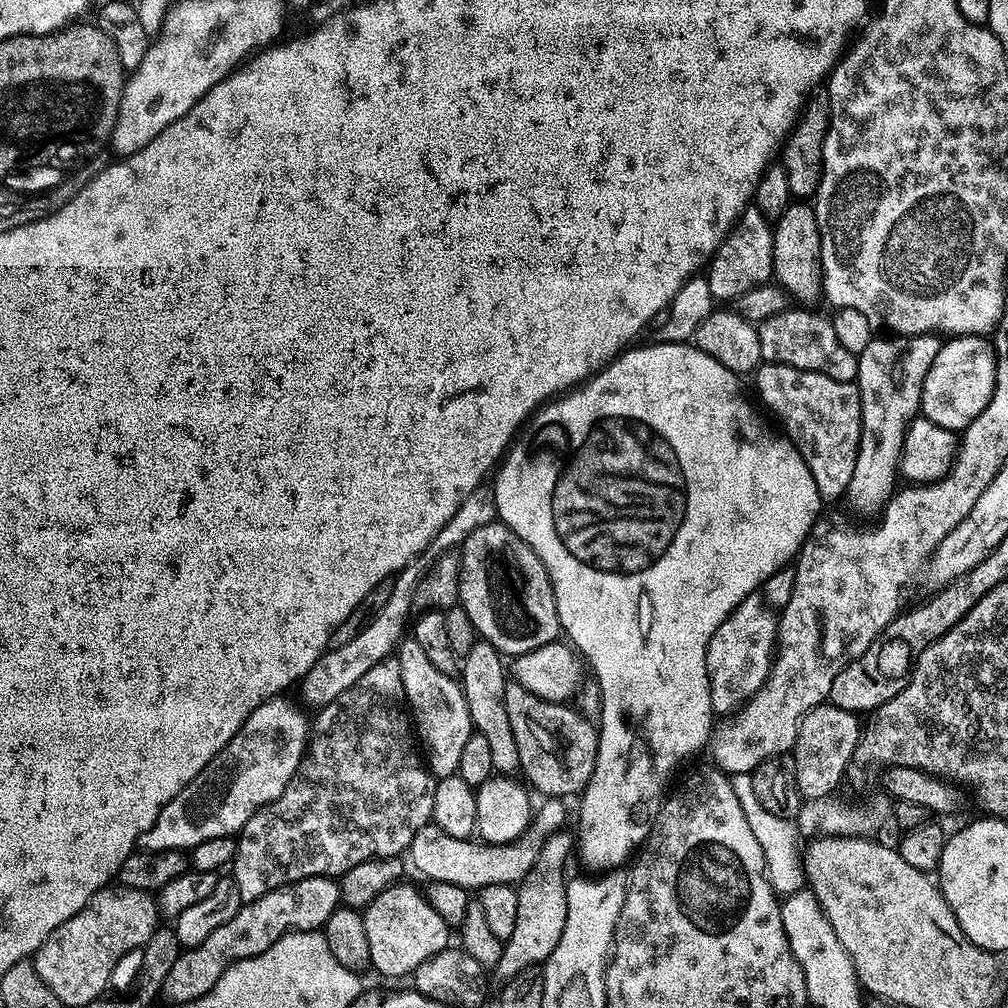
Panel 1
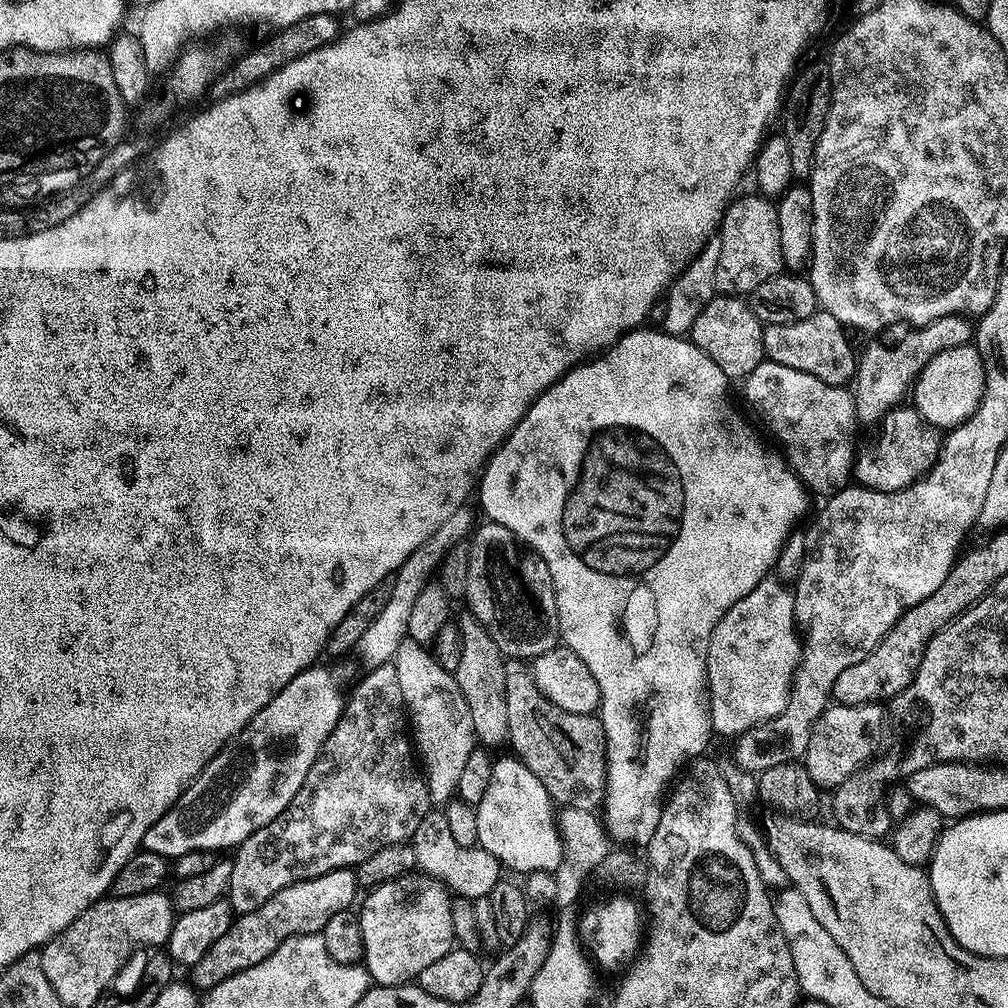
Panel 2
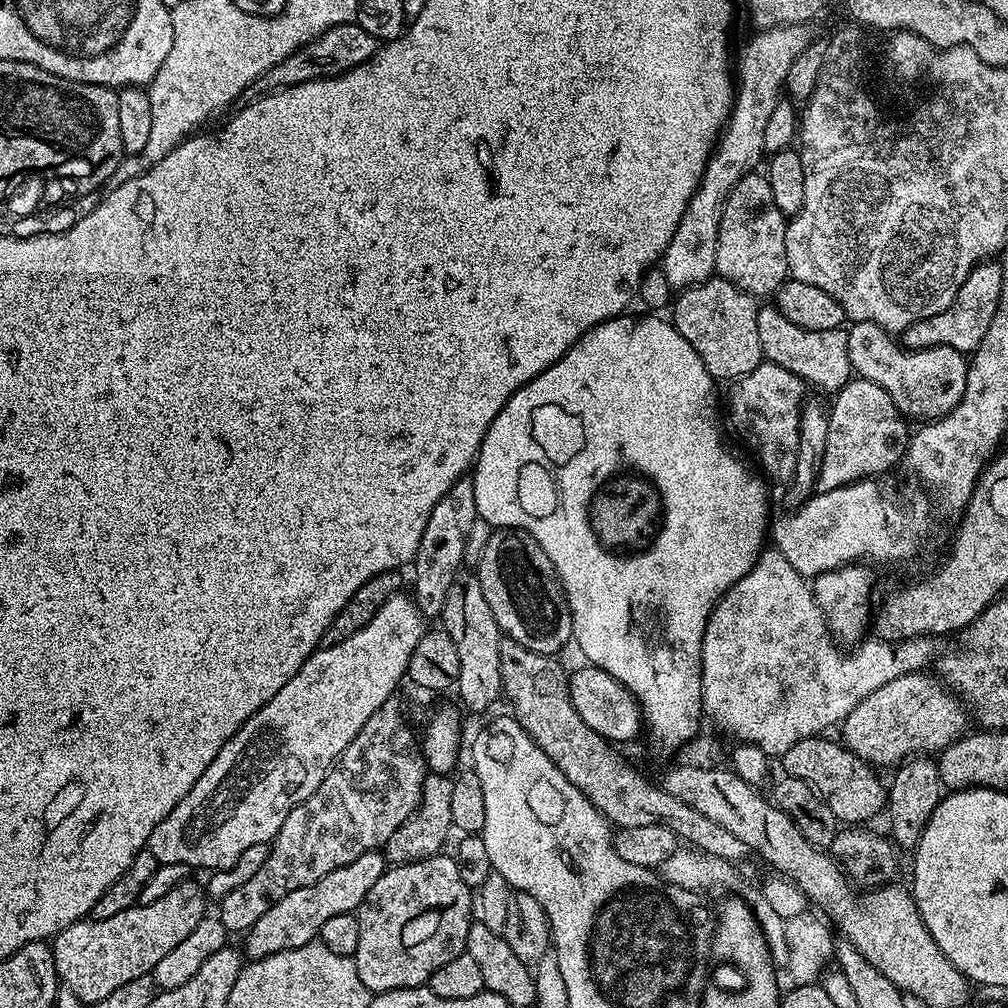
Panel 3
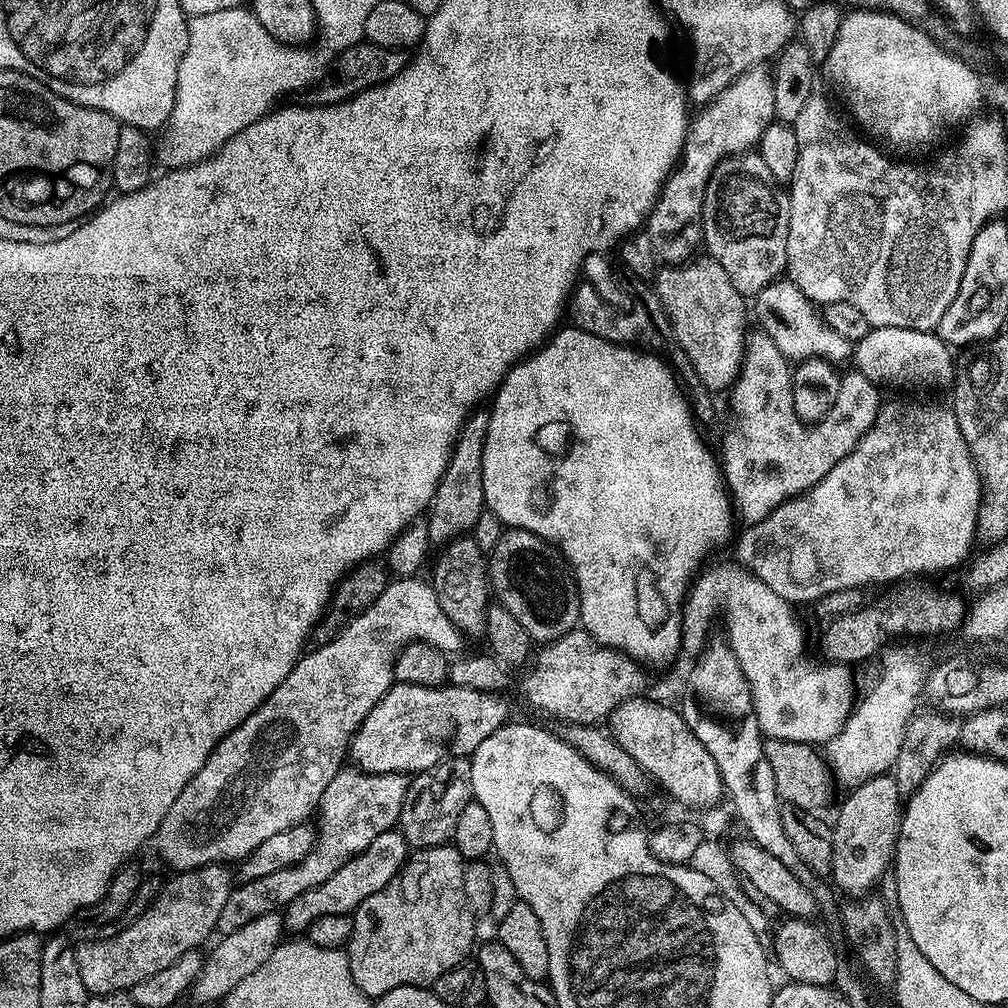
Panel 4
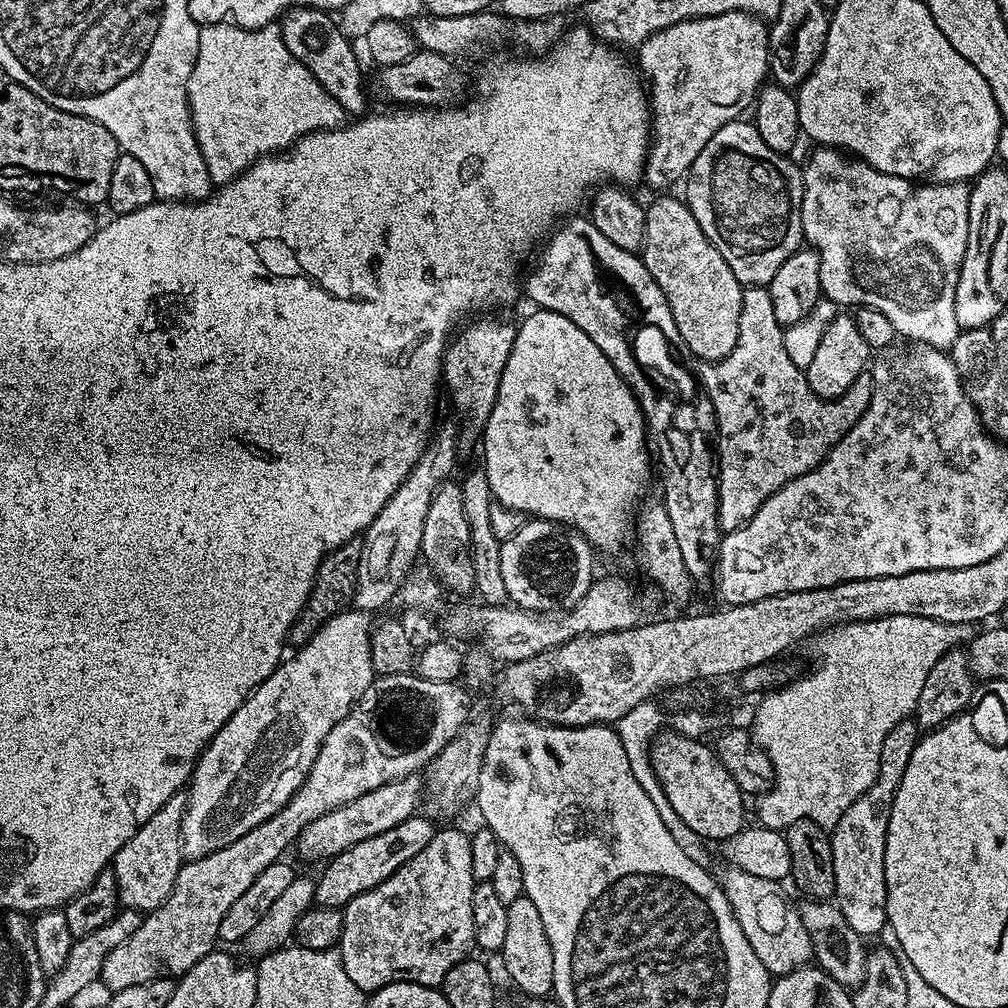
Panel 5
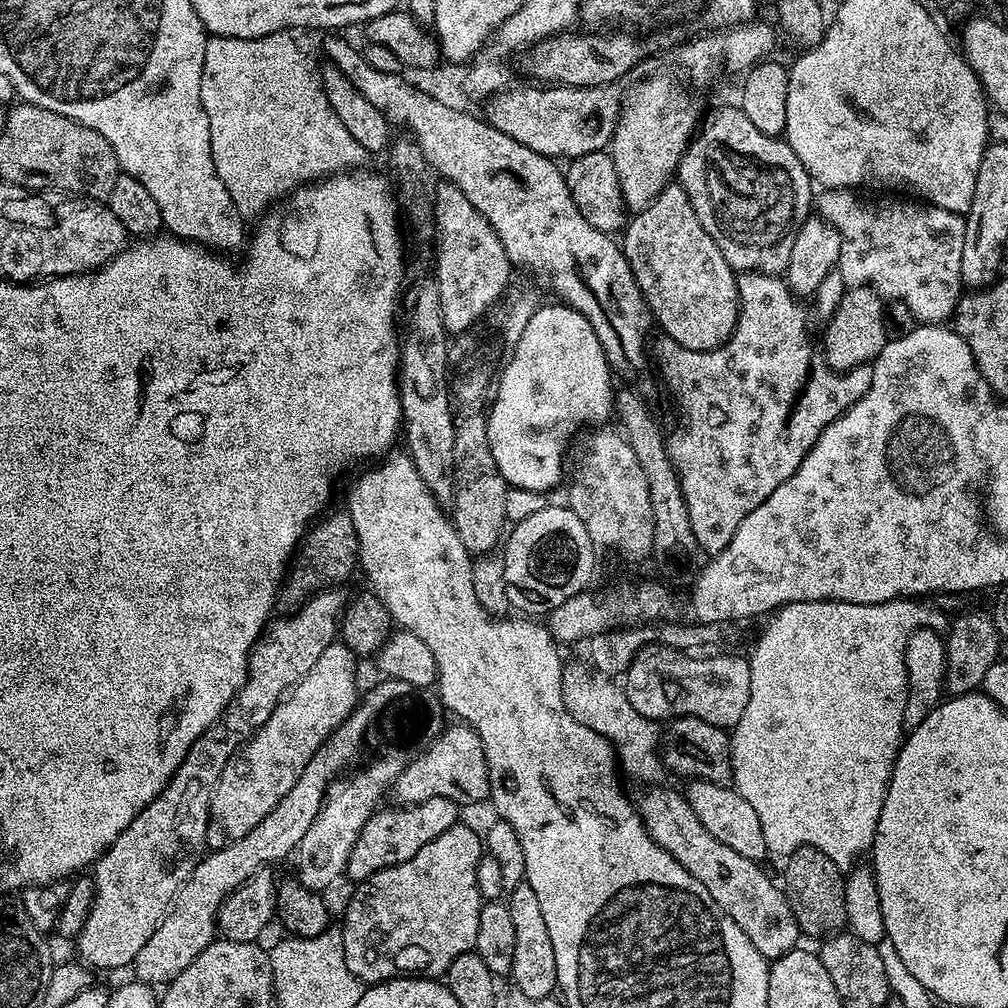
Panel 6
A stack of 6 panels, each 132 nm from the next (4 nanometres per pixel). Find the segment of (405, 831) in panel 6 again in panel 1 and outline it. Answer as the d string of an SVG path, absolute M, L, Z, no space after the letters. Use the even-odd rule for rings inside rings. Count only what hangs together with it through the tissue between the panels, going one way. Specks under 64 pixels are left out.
M311 876L289 884L286 888L275 888L257 900L241 903L238 914L234 914L230 922L222 922L222 926L218 926L218 930L214 930L206 942L181 951L174 966L170 966L170 974L166 974L163 999L168 999L176 1006L183 1006L186 1002L202 998L202 994L214 990L218 978L222 978L231 964L270 950L270 946L274 946L274 942L281 940L287 932L323 929L330 914L334 914L341 904L340 885L330 876Z

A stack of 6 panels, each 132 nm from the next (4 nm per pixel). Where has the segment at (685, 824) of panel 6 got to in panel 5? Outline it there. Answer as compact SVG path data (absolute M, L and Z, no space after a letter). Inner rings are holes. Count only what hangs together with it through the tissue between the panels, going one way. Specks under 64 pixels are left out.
M725 867L724 873L719 873L718 879L720 889L726 894L726 898L732 907L734 918L738 918L738 926L742 926L742 934L746 934L746 942L750 942L750 947L754 949L754 954L758 954L758 962L766 966L766 970L773 977L785 976L796 968L805 967L813 959L812 943L810 934L806 934L806 926L802 926L802 918L797 905L791 904L784 897L784 892L779 883L767 881L765 878L758 878L744 870L735 867Z

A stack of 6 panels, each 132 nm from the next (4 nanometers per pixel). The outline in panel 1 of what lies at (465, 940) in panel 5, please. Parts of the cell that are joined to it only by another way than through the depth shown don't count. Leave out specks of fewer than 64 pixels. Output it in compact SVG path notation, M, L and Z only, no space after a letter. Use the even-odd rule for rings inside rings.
M405 882L392 884L374 902L370 902L367 908L363 909L362 915L366 926L366 938L370 941L370 954L372 955L372 968L380 971L384 976L408 976L411 977L422 962L426 962L432 956L437 956L439 952L449 947L448 932L450 925L444 921L442 914L430 906L427 895L416 888L411 888Z

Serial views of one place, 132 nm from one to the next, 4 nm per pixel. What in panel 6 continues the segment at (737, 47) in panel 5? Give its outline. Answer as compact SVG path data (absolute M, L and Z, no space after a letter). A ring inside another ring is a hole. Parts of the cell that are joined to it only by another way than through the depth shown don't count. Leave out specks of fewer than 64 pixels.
M648 76L638 81L629 92L623 93L610 151L614 158L614 170L618 170L621 194L629 211L644 209L667 184L673 183L680 160L696 135L701 120L702 112L700 116L695 102L684 93L678 81L668 76Z

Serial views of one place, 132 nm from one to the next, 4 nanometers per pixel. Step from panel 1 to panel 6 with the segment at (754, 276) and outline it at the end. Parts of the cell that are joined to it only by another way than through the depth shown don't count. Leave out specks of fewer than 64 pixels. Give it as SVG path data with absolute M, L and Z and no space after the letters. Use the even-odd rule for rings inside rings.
M739 106L707 113L706 120L709 124L693 136L678 169L678 183L686 190L698 222L737 273L787 273L794 238L814 204L812 177L787 139L762 134Z

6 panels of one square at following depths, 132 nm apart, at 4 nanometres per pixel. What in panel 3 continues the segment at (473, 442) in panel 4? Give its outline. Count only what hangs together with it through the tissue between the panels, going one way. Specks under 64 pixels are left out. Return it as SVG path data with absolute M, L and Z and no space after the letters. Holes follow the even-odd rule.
M468 478L456 480L454 486L446 490L438 506L430 510L430 522L426 522L426 530L422 530L422 542L418 542L414 561L416 573L412 576L412 589L410 589L418 610L425 618L439 617L443 613L446 594L450 594L450 586L454 586L464 564L466 538L470 534L470 526L474 526L476 519L478 517L474 502L474 486Z

